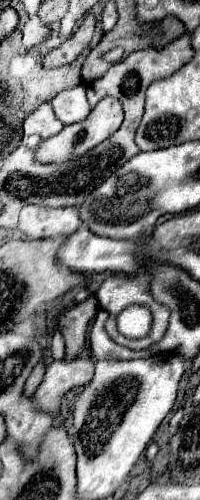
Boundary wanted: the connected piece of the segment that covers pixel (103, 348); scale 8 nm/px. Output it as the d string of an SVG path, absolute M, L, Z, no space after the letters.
M89 335L89 347L93 359L133 359L133 351L129 351L127 347L111 347L109 335Z

